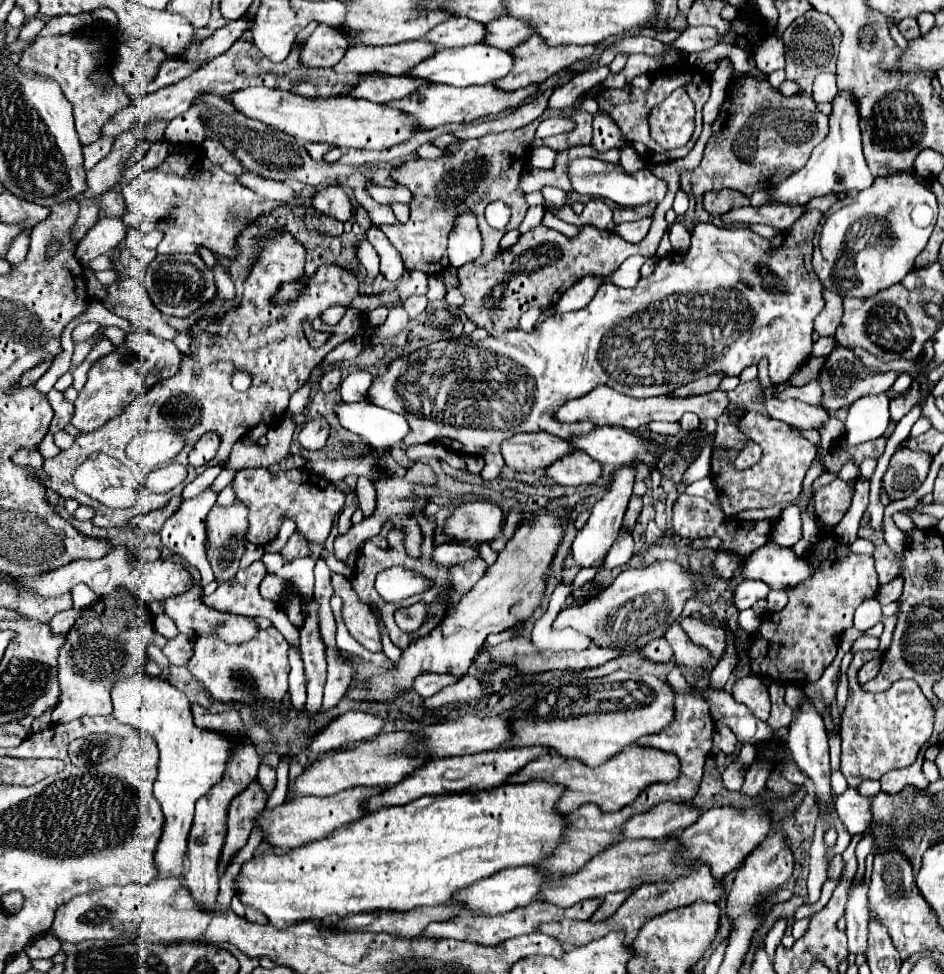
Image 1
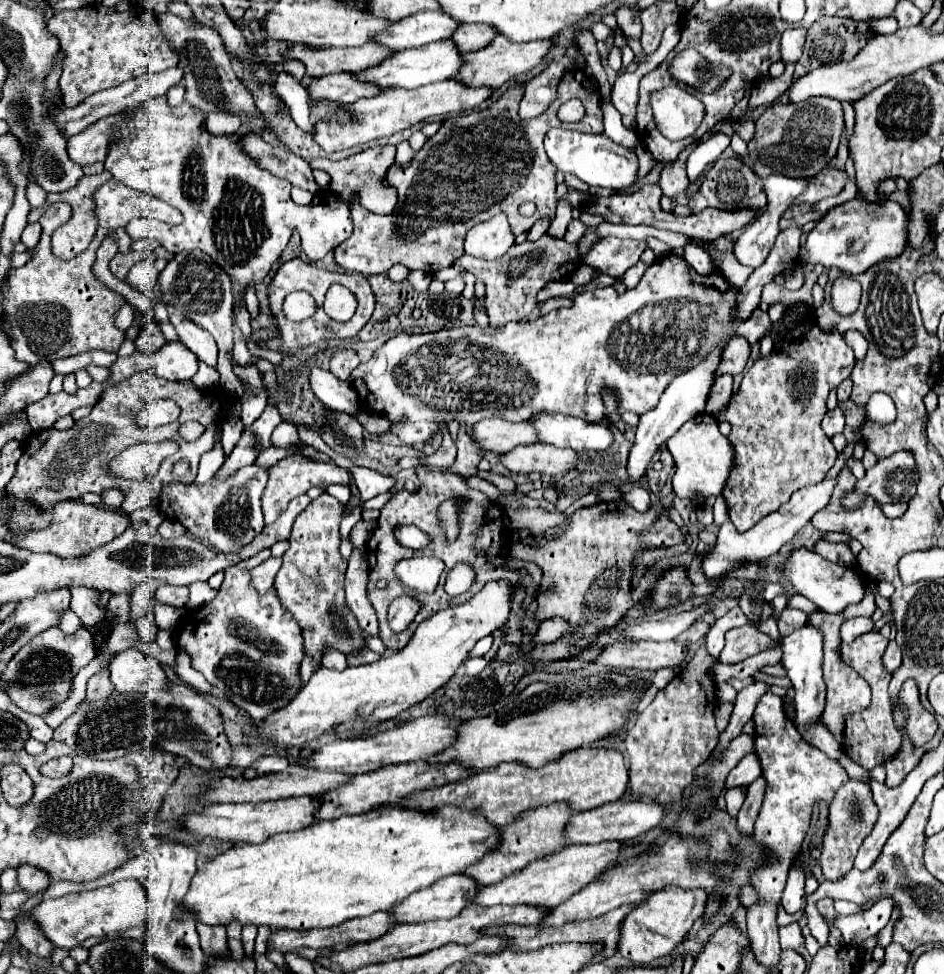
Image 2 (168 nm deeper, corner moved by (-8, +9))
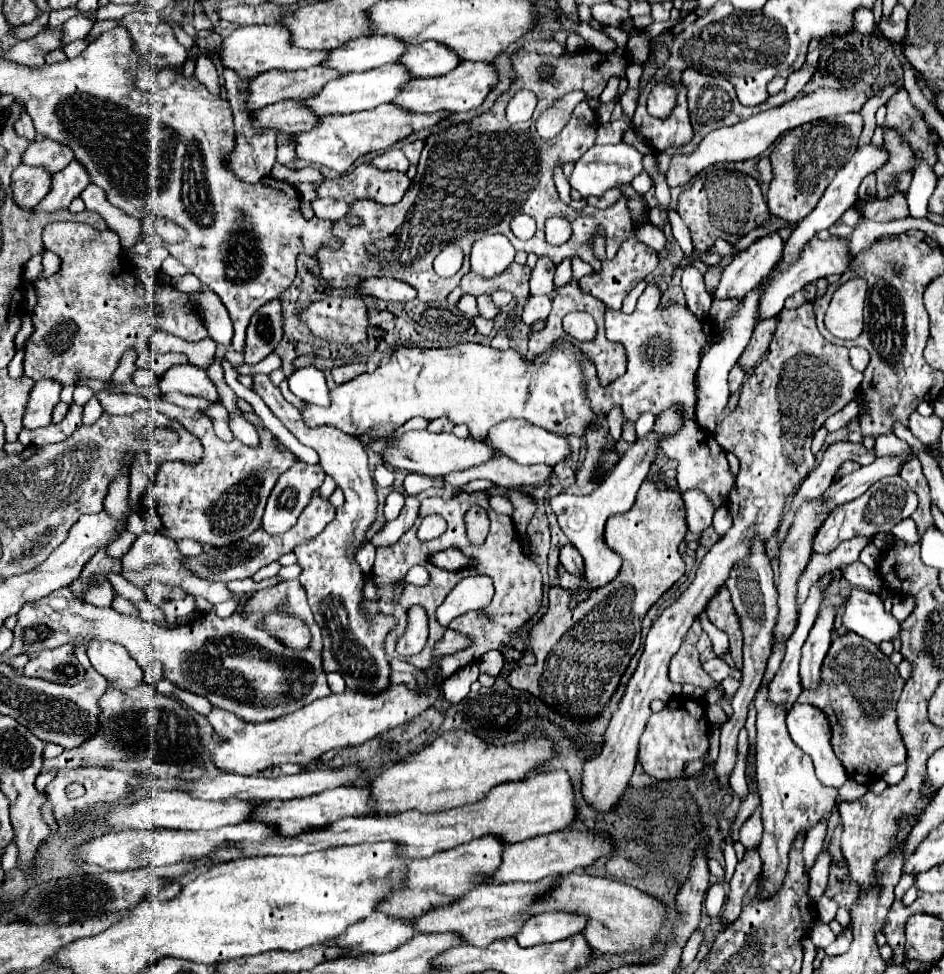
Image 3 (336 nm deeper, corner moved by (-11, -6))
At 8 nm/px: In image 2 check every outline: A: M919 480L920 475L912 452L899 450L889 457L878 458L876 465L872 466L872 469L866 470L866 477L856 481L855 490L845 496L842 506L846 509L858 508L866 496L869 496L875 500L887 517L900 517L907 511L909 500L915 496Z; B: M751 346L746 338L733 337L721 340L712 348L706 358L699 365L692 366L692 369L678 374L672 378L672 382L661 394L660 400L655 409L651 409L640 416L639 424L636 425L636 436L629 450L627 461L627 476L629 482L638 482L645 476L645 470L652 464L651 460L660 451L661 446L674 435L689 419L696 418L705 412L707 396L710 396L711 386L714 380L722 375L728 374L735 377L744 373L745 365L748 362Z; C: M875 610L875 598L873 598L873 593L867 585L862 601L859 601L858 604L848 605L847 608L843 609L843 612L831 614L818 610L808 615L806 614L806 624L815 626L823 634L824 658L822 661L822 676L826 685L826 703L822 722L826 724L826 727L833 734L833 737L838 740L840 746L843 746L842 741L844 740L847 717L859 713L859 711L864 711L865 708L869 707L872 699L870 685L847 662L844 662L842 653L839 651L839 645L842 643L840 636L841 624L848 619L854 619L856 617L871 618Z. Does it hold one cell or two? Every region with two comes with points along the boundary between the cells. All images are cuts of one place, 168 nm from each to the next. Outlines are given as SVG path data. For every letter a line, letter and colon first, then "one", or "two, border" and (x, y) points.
A: two, border (908, 501), (884, 502), (879, 507)
B: two, border (726, 341), (721, 352), (721, 358), (713, 372), (715, 378)
C: one

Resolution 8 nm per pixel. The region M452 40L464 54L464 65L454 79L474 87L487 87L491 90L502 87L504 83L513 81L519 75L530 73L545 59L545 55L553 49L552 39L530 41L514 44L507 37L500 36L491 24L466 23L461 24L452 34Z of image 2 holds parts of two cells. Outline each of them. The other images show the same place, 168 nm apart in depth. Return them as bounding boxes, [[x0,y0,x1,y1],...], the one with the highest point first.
[[452,23,500,54],[454,36,553,90]]

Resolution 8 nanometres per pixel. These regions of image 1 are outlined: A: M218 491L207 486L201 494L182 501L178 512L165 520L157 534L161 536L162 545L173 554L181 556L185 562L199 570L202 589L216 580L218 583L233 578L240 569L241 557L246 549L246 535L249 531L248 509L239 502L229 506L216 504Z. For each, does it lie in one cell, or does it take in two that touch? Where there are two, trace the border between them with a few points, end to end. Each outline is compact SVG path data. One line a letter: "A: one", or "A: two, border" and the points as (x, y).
A: two, border (215, 504), (203, 519), (203, 554), (215, 579)

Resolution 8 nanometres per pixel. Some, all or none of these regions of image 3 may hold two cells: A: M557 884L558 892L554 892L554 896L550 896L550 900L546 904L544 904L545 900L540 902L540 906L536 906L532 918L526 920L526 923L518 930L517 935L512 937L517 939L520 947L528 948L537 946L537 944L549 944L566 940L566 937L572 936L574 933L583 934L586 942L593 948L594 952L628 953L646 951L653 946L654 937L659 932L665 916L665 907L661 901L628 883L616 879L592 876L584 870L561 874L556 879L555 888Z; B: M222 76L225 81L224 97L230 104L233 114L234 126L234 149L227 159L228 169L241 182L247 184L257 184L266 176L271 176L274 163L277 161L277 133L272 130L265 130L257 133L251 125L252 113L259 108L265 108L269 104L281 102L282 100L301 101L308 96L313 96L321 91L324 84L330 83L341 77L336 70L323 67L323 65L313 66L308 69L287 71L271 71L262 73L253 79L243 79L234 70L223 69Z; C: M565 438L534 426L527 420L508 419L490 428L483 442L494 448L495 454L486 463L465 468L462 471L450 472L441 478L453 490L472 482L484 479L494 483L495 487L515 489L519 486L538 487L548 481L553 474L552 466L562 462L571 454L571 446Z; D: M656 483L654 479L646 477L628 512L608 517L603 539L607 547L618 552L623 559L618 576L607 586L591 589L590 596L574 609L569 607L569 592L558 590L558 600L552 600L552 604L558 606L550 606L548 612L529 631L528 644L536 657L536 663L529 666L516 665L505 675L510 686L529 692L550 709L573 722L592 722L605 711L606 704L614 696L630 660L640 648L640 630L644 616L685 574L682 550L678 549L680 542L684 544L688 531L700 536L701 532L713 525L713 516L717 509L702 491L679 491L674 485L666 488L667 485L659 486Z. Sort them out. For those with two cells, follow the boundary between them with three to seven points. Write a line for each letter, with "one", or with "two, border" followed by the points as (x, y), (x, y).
A: two, border (535, 913), (539, 914), (552, 910), (580, 913), (588, 918), (581, 933)
B: two, border (251, 79), (245, 99), (246, 108), (251, 113)
C: two, border (495, 451), (497, 450), (518, 463), (540, 463), (551, 467)
D: two, border (681, 491), (680, 495), (685, 507), (685, 522), (689, 530)

